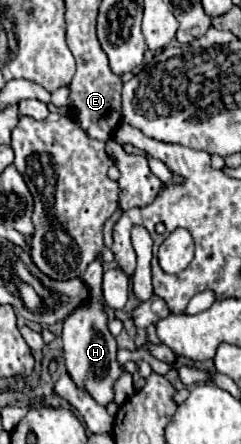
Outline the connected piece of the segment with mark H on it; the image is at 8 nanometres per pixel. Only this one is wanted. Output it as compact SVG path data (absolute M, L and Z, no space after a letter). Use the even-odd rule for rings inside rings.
M98 257L94 263L88 265L86 273L82 275L84 283L92 291L92 297L86 305L78 307L72 315L68 315L68 319L64 321L62 341L64 341L66 369L68 369L68 375L72 377L72 381L76 383L76 387L88 391L92 395L92 399L96 399L96 403L106 407L114 399L114 383L124 373L124 367L116 361L116 351L118 351L116 339L110 335L108 319L106 319L106 313L102 311L102 289L100 289L102 273L104 273L102 257Z

